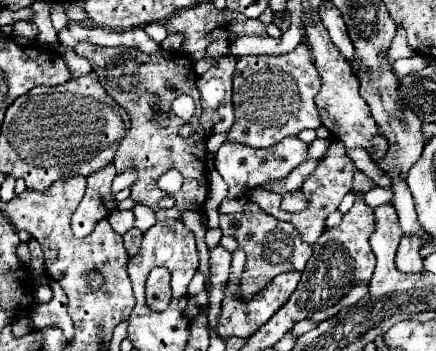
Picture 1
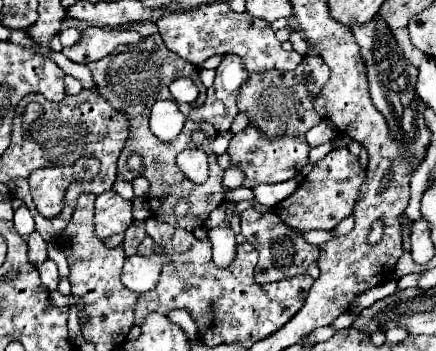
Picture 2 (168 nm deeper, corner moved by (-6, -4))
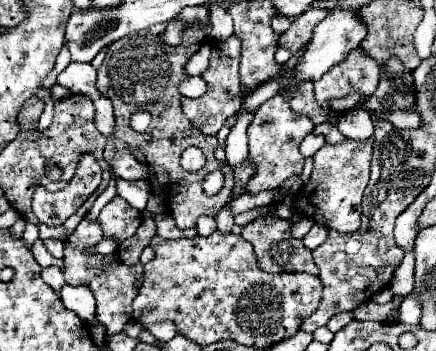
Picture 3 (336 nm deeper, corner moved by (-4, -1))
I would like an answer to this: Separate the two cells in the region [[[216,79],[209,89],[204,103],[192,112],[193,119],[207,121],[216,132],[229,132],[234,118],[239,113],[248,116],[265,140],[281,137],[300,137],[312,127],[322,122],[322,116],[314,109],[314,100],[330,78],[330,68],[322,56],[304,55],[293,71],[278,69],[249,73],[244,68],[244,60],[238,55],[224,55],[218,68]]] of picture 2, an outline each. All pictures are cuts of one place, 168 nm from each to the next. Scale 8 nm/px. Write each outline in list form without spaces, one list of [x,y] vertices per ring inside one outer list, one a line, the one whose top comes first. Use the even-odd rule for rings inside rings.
[[[235,54],[224,55],[216,68],[214,83],[207,89],[204,103],[192,112],[193,119],[211,123],[216,132],[229,132],[239,112],[237,98],[240,89],[248,77],[243,59]]]
[[[304,55],[293,71],[278,69],[249,73],[237,98],[239,113],[248,116],[265,140],[281,137],[300,137],[322,122],[322,116],[314,109],[314,100],[330,78],[330,68],[322,56]]]

